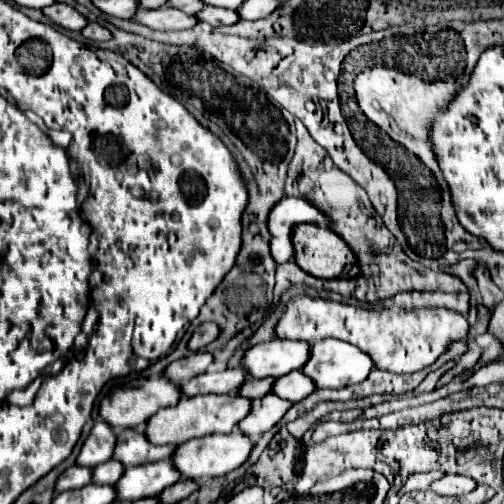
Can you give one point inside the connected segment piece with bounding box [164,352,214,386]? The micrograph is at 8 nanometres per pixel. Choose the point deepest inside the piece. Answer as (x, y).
(185, 369)

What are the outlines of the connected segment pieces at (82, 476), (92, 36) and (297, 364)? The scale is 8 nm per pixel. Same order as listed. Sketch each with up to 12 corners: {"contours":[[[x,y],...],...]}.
{"contours":[[[68,468],[56,482],[56,490],[72,490],[90,484],[92,468]],[[98,22],[82,30],[88,40],[110,40],[112,32]],[[298,340],[256,344],[244,356],[254,378],[302,370],[310,344]]]}

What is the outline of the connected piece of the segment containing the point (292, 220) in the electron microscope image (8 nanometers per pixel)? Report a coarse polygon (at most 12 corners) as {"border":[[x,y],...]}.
{"border":[[286,196],[272,208],[268,228],[276,264],[294,258],[290,232],[298,224],[332,228],[308,200]]}

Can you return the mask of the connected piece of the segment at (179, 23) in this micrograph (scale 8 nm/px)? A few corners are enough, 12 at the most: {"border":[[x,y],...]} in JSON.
{"border":[[170,4],[134,18],[152,30],[186,30],[202,24]]}

